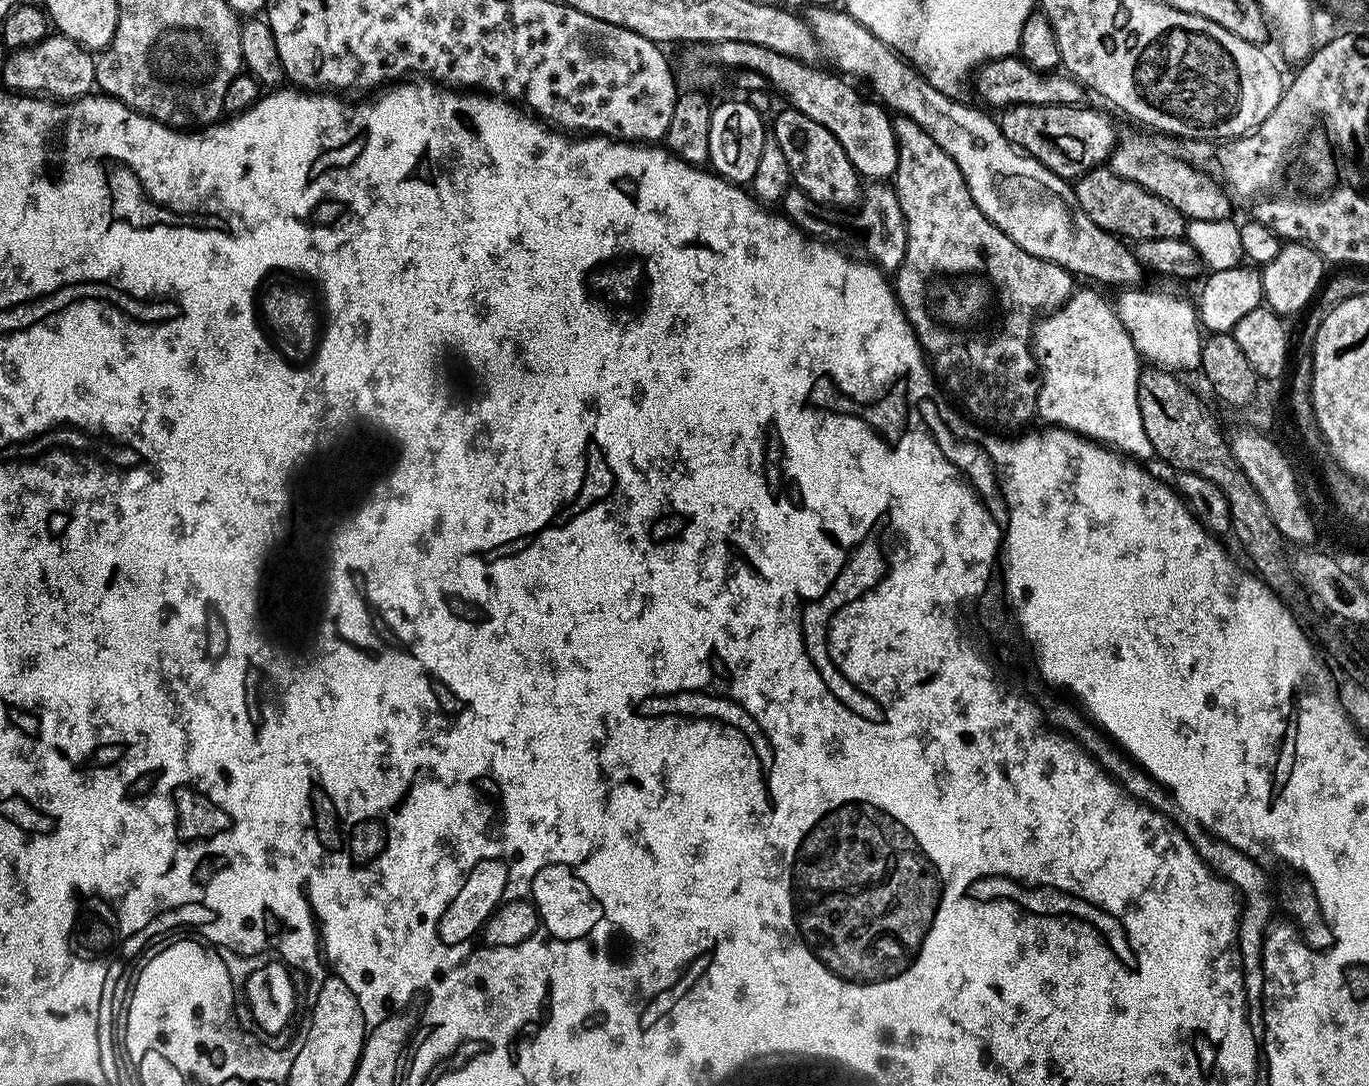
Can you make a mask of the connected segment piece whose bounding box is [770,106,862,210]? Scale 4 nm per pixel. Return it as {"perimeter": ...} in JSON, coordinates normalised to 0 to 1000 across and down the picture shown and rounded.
{"perimeter":[[[573,98],[565,109],[564,114],[562,110],[562,120],[574,145],[578,169],[581,172],[588,177],[596,188],[614,193],[622,193],[627,189],[630,183],[630,163],[621,145],[618,145],[618,138],[615,138],[612,127],[609,127],[603,116],[598,116],[595,109],[589,109],[589,105],[582,99]]]}

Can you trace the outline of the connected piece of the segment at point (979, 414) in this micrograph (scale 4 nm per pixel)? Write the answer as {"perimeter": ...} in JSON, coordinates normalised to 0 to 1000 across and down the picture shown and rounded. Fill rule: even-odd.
{"perimeter":[[[657,105],[652,110],[652,118],[656,134],[653,172],[663,205],[662,234],[653,254],[654,275],[666,298],[689,360],[701,369],[714,391],[725,396],[747,395],[751,392],[747,390],[757,383],[757,367],[760,362],[757,327],[754,324],[754,303],[760,289],[771,287],[783,274],[785,255],[770,241],[749,234],[747,227],[729,212],[714,193],[711,182],[709,182],[709,175],[697,145],[671,112]]]}

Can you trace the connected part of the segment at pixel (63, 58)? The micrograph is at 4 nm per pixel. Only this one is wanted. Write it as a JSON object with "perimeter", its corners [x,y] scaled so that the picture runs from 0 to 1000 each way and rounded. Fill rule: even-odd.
{"perimeter":[[[33,35],[21,44],[9,47],[1,63],[1,74],[9,85],[15,87],[37,87],[39,91],[49,94],[58,91],[68,84],[70,76],[70,55],[64,45],[53,37]]]}

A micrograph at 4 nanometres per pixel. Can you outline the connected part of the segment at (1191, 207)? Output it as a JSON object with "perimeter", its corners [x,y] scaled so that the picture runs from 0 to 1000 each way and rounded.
{"perimeter":[[[827,125],[825,129],[819,128],[814,137],[814,157],[820,164],[822,164],[825,168],[831,168],[831,171],[834,171],[837,175],[840,175],[840,179],[843,179],[846,182],[849,182],[852,186],[855,186],[855,190],[858,190],[858,193],[860,193],[869,203],[870,203],[896,203],[901,197],[901,189],[897,180],[891,172],[889,167],[880,158],[876,158],[871,151],[868,151],[866,147],[861,147],[858,139],[850,136],[847,133],[844,133],[841,129],[838,129],[836,125]]]}

